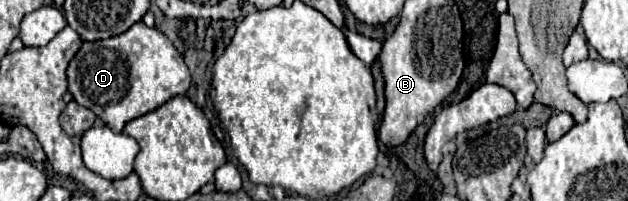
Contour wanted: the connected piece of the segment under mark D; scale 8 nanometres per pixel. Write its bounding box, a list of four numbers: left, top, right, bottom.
[66,22,190,130]

